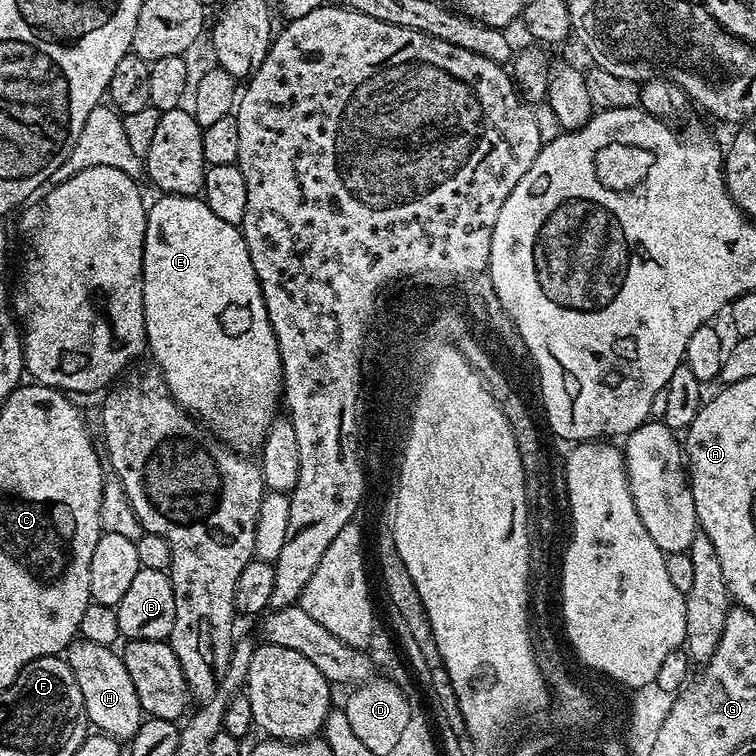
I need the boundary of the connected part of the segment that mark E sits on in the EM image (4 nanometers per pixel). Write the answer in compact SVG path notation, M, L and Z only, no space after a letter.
M157 195L157 200L151 201L148 208L148 221L146 222L146 238L144 239L144 285L142 298L144 299L144 338L147 351L152 351L155 367L159 368L160 375L168 393L176 400L176 405L183 408L189 416L202 422L203 427L211 435L219 438L220 442L227 444L233 452L252 454L263 445L266 434L270 430L273 420L277 419L277 402L282 396L284 371L280 365L280 351L274 330L268 321L268 311L264 295L260 289L260 279L254 274L254 266L250 262L248 247L244 241L244 233L239 227L230 222L222 222L214 210L203 198L196 196L169 196Z

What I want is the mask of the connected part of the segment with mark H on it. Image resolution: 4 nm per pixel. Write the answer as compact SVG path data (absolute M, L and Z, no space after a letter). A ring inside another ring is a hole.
M76 638L66 649L66 659L78 682L78 690L82 690L82 702L89 725L103 735L128 742L140 728L142 713L138 690L134 690L134 682L130 682L130 674L126 674L123 655L116 653L115 656L114 653L112 648Z

